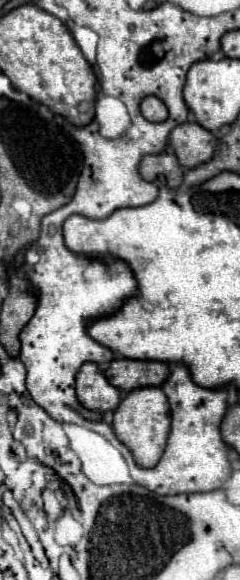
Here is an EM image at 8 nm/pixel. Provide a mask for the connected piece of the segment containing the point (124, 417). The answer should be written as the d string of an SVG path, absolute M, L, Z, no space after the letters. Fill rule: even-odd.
M144 387L130 391L114 411L114 433L134 453L134 459L142 467L154 467L166 447L170 433L170 405L160 387Z

